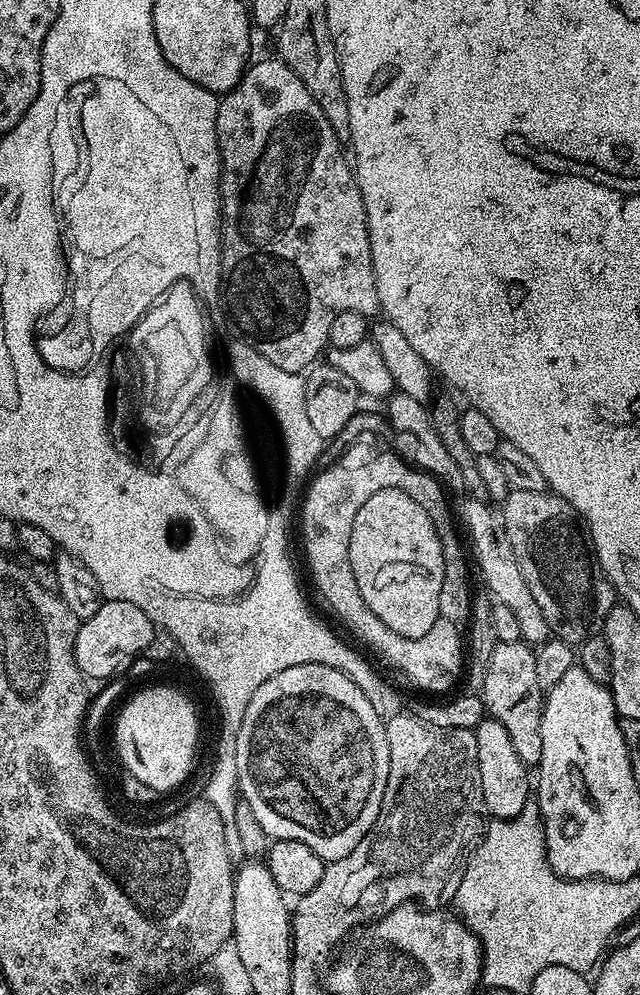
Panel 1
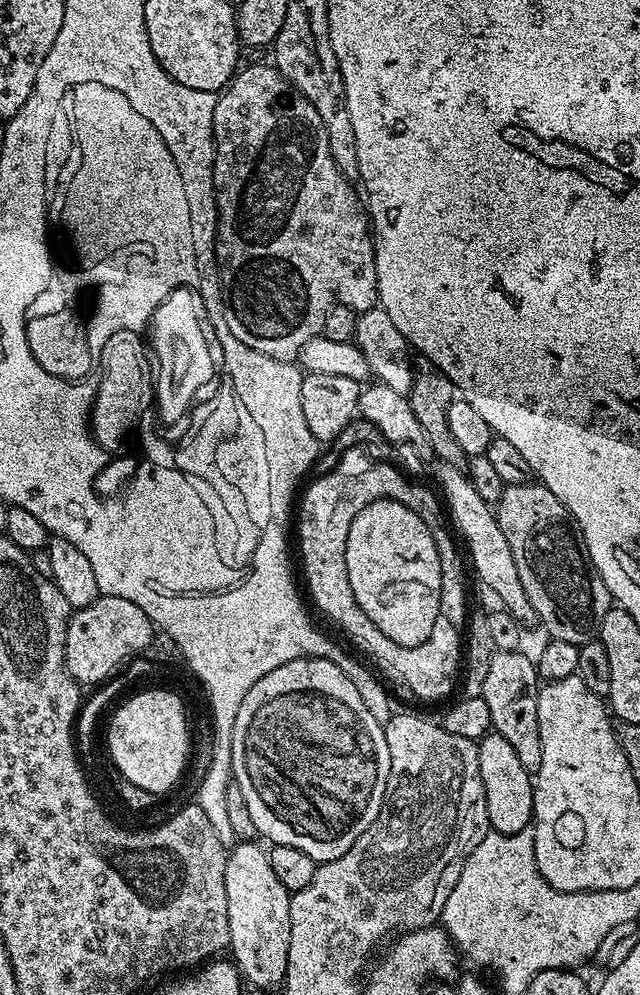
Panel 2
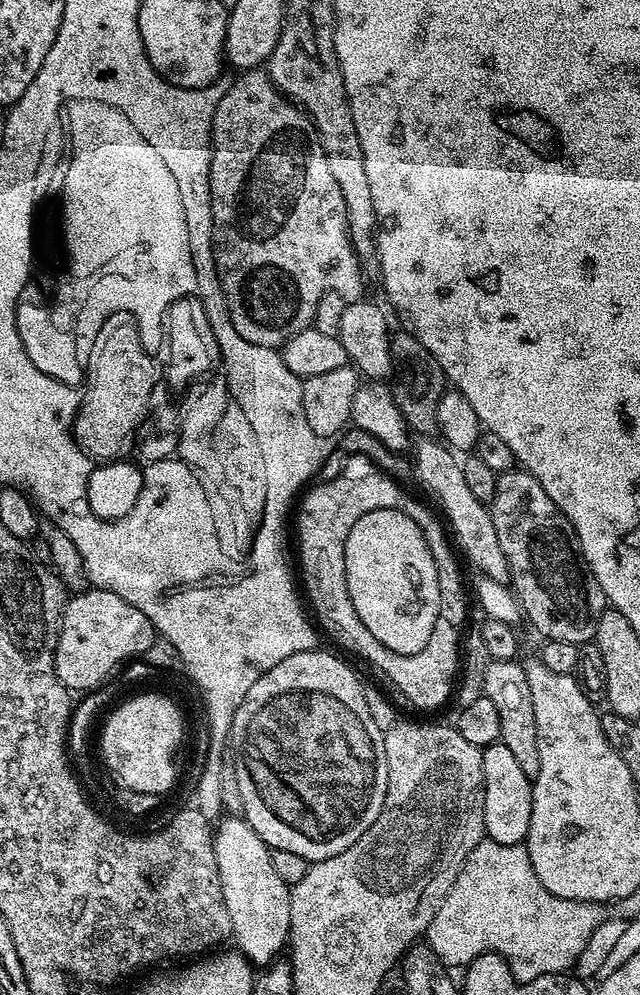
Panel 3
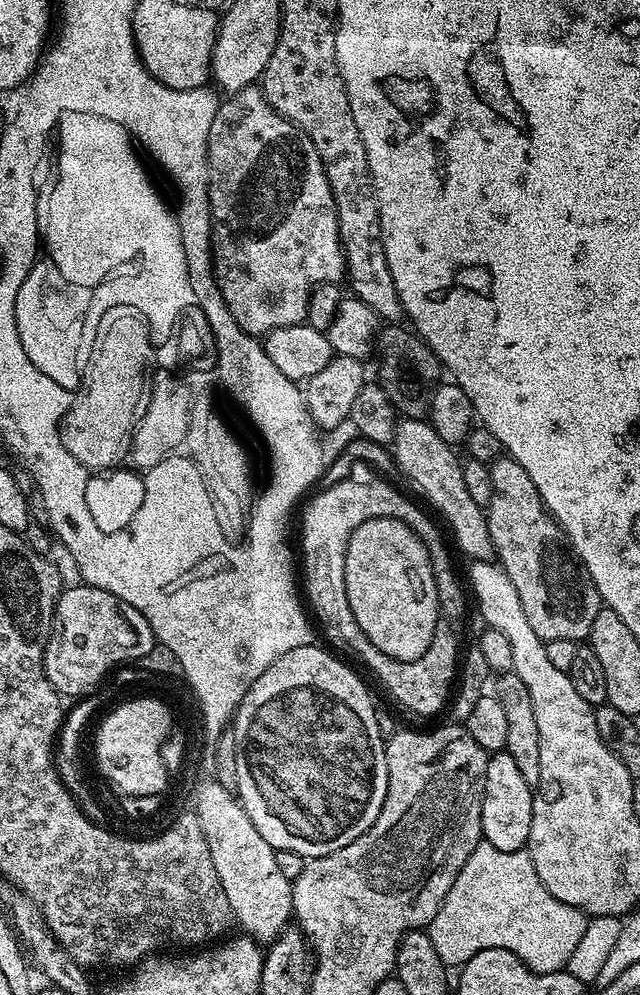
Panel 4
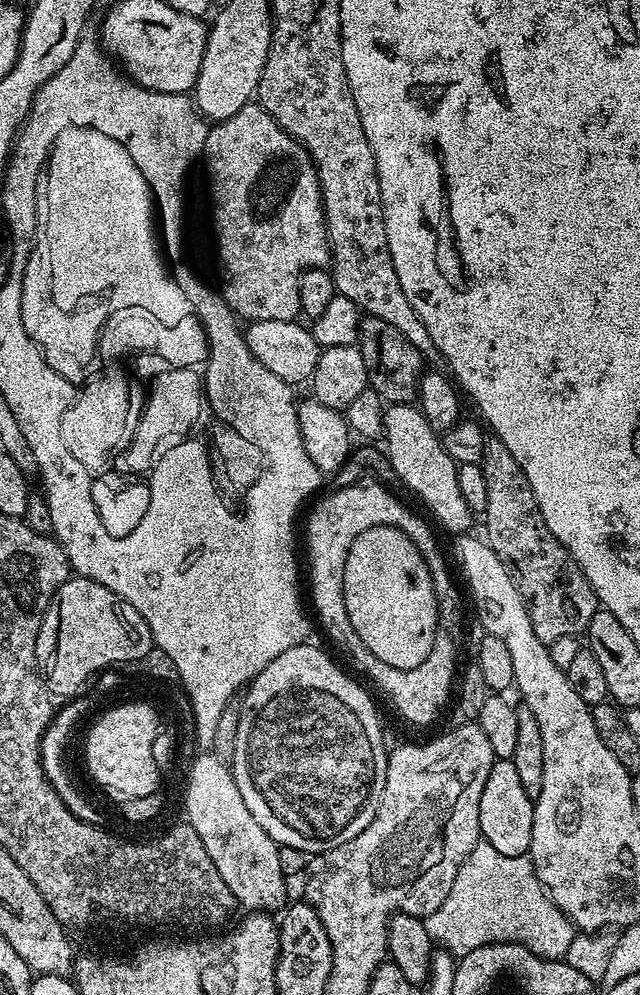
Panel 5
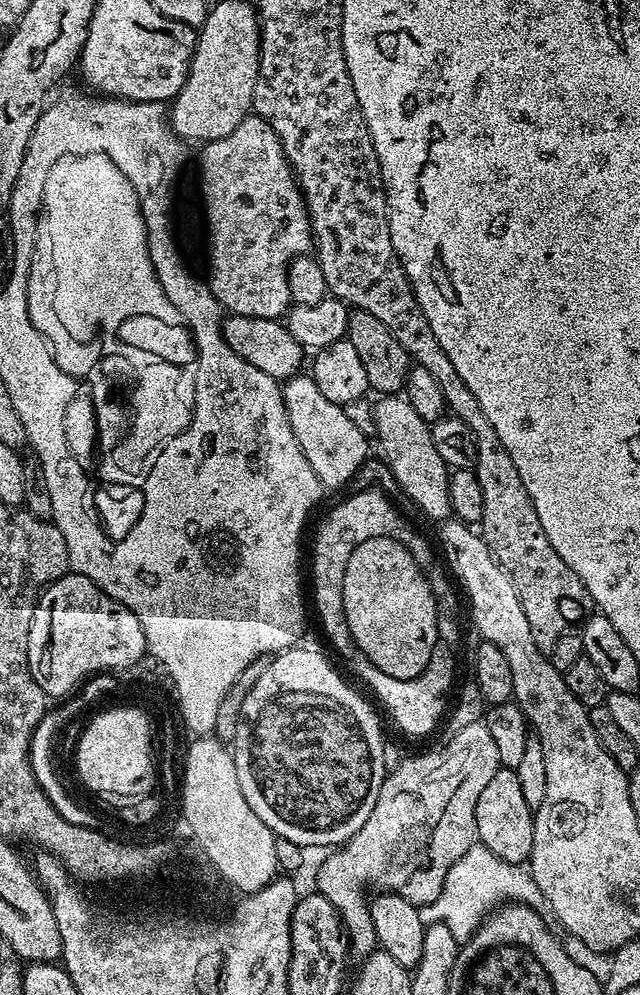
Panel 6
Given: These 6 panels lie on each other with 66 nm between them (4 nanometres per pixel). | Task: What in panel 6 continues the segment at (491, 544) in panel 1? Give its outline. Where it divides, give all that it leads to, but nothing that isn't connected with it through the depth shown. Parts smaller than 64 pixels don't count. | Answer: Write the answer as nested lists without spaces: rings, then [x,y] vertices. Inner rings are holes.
[[[384,394],[372,404],[375,443],[380,443],[379,455],[390,466],[398,482],[400,492],[408,495],[430,519],[443,522],[452,516],[450,490],[448,489],[448,464],[442,462],[442,454],[434,446],[431,427],[410,406],[403,394]]]

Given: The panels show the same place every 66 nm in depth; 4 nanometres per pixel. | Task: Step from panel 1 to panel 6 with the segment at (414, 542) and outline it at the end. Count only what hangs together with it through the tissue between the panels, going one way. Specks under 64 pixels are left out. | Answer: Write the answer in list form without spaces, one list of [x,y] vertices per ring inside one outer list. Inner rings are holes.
[[[375,536],[358,545],[346,562],[342,598],[346,626],[350,626],[350,634],[358,650],[362,650],[362,654],[366,654],[366,658],[370,658],[370,662],[382,670],[382,674],[409,680],[418,678],[418,674],[426,670],[430,654],[438,646],[435,598],[418,562],[414,562],[409,545],[399,544],[389,536]]]

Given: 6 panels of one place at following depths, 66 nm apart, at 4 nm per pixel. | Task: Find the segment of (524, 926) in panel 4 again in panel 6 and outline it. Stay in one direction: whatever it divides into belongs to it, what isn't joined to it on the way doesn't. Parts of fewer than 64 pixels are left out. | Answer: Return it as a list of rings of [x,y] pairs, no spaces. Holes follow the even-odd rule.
[[[477,842],[450,866],[442,894],[434,898],[432,904],[420,908],[420,917],[424,925],[444,924],[458,941],[468,940],[480,929],[486,917],[493,910],[510,903],[526,904],[529,908],[539,909],[544,904],[544,896],[532,877],[531,867],[524,864],[502,862],[498,854],[490,854],[486,846]]]

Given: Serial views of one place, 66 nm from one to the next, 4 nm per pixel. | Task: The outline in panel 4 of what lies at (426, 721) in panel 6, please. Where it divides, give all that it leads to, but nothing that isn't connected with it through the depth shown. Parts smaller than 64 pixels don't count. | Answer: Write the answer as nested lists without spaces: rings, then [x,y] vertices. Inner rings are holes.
[[[305,503],[298,516],[298,524],[300,520],[298,552],[299,555],[300,552],[304,555],[302,592],[315,623],[319,627],[321,624],[334,639],[345,640],[352,647],[353,654],[358,659],[365,660],[372,667],[373,674],[388,687],[389,694],[402,707],[409,708],[410,711],[417,712],[420,716],[432,716],[435,712],[442,711],[443,708],[445,711],[458,680],[458,652],[456,656],[456,636],[451,632],[452,628],[437,626],[434,630],[434,638],[430,642],[426,654],[422,654],[422,658],[418,658],[414,662],[390,660],[378,655],[374,642],[370,642],[370,638],[366,638],[366,634],[362,634],[362,626],[358,626],[358,622],[354,622],[354,610],[348,608],[346,582],[344,581],[346,578],[346,546],[350,534],[354,534],[354,530],[358,530],[358,526],[362,526],[362,522],[366,522],[371,516],[402,518],[405,524],[409,524],[415,530],[420,541],[426,546],[430,562],[436,560],[436,564],[454,564],[453,554],[448,553],[449,541],[446,536],[446,541],[444,541],[444,536],[440,533],[441,525],[439,523],[436,525],[423,512],[423,507],[419,503],[415,503],[412,508],[309,508]]]

